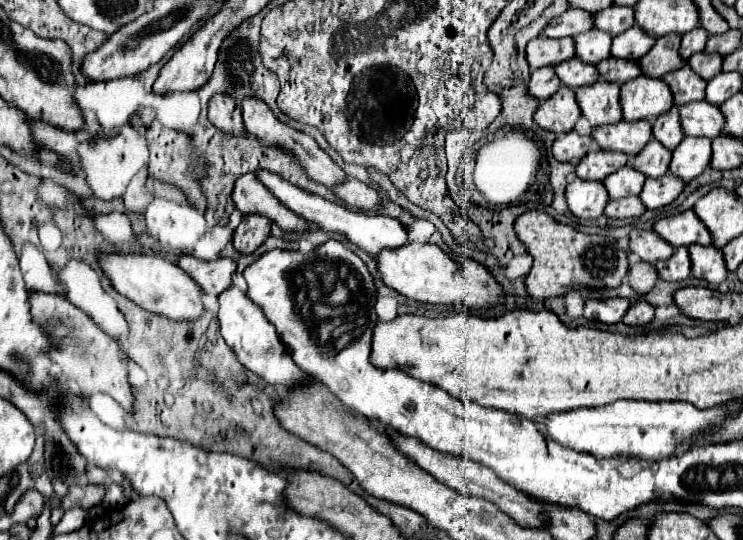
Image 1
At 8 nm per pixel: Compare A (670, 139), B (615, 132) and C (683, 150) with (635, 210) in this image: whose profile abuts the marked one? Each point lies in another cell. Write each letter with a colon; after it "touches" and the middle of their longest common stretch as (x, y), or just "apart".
A: apart
B: apart
C: apart

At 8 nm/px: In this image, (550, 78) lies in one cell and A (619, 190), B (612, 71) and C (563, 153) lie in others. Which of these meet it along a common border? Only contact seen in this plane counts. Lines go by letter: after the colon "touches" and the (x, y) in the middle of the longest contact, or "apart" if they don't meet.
A: apart
B: apart
C: apart

